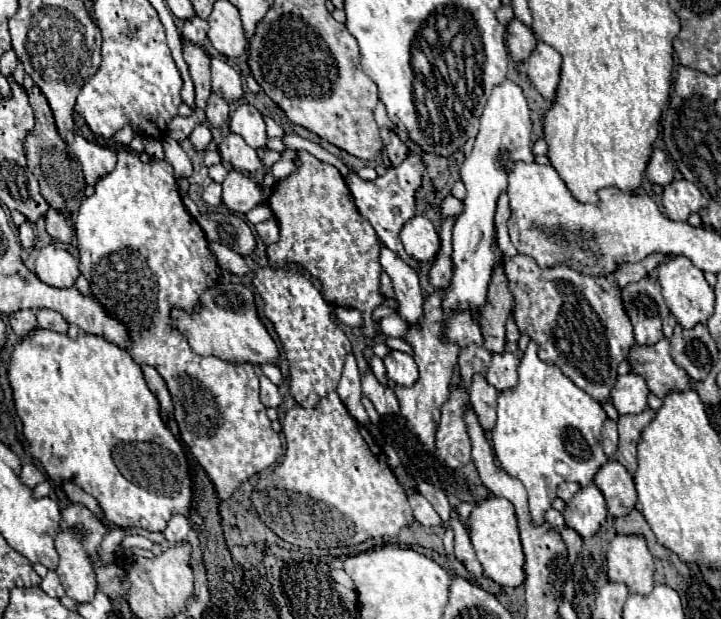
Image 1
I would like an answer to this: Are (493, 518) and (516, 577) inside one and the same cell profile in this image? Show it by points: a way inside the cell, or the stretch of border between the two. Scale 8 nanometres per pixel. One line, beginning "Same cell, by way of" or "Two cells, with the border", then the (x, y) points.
Same cell, by way of (487, 526), (509, 562)

